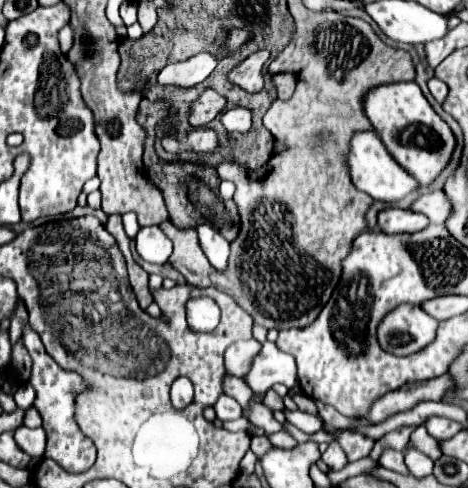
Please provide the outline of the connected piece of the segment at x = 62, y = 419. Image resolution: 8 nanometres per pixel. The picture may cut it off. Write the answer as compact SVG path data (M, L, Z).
M28 322L24 324L22 340L24 340L24 346L26 346L30 358L32 358L32 370L30 370L30 380L28 382L36 388L34 406L38 408L38 412L40 412L40 416L44 420L42 426L44 426L44 430L48 434L48 446L46 446L44 456L56 460L68 472L84 472L84 470L88 470L94 464L94 460L96 460L96 448L80 432L80 428L78 428L78 424L74 420L74 408L76 408L76 396L78 396L78 392L84 392L90 386L84 382L84 378L76 376L76 372L60 368L54 362L54 358L46 354L44 346L40 342L40 336L30 328Z

